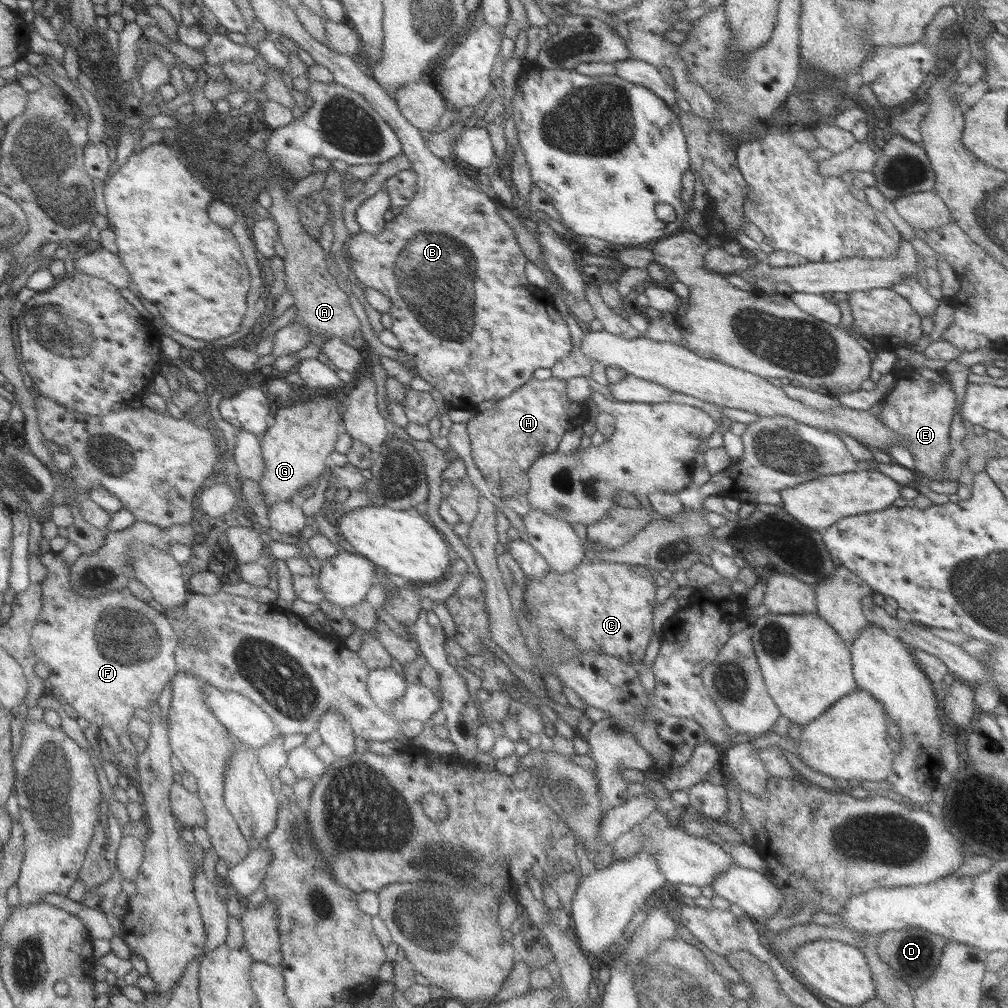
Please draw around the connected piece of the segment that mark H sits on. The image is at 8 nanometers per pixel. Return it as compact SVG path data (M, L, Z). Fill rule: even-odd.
M531 377L505 398L496 400L493 408L481 413L476 412L473 418L466 423L472 463L479 469L490 486L499 489L501 492L499 498L525 494L528 489L526 472L531 463L538 456L555 451L565 431L576 426L579 420L579 408L567 398L565 387L566 381L555 377L545 380Z

